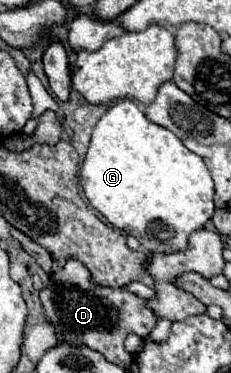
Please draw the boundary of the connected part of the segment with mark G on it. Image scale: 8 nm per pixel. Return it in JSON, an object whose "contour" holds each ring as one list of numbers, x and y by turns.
{"contour":[[121,100,113,104,95,124,87,156,81,166,79,182,89,204,101,212,115,228,125,230,137,238,149,252,171,254,185,250,189,234,203,228,215,210,213,180,205,162,195,152,187,150,171,130,147,120,147,116,137,108,133,100]]}

